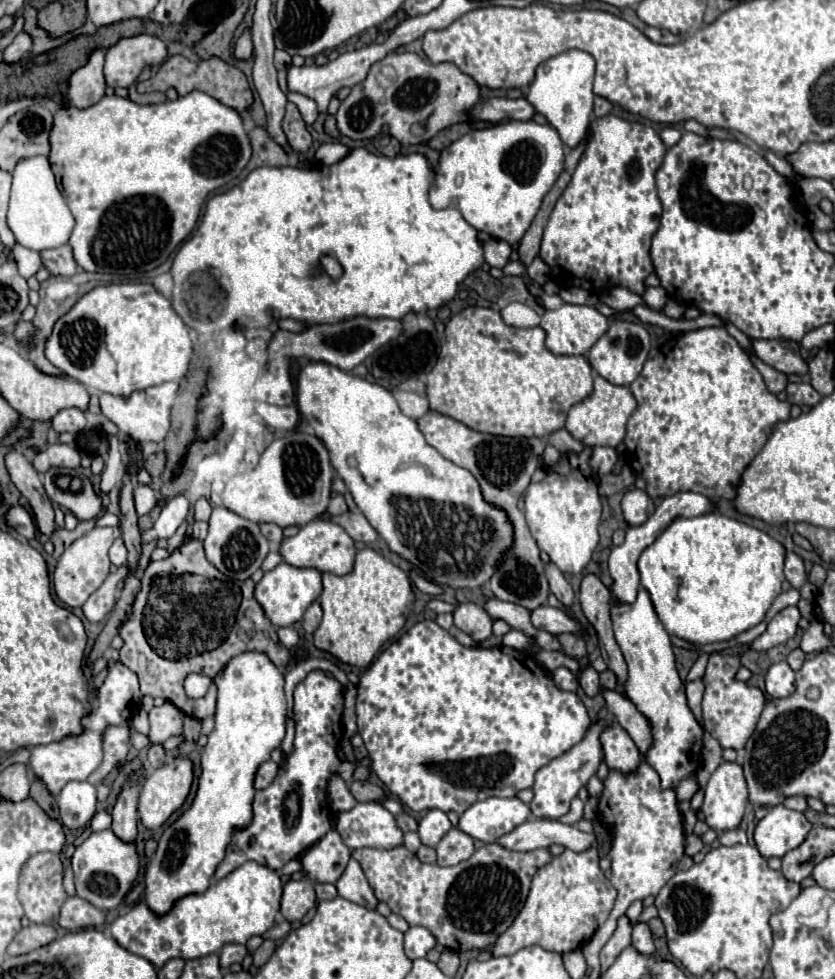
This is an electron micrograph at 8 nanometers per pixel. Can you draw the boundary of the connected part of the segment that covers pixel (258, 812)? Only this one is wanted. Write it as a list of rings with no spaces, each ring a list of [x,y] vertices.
[[[312,671],[304,681],[298,683],[294,691],[294,721],[296,721],[296,739],[294,739],[294,749],[290,755],[286,755],[284,763],[278,769],[276,779],[266,787],[256,791],[254,801],[252,801],[252,821],[248,827],[234,829],[232,841],[226,849],[224,861],[218,865],[214,879],[222,879],[234,869],[238,869],[246,861],[258,861],[266,867],[272,867],[280,871],[290,859],[300,857],[306,849],[310,849],[314,843],[318,843],[328,831],[330,831],[330,807],[326,809],[326,789],[328,789],[328,779],[330,775],[336,773],[342,775],[344,781],[352,781],[352,773],[358,765],[370,767],[370,759],[362,759],[358,763],[342,761],[338,757],[338,745],[342,741],[342,711],[344,711],[344,689],[334,677],[326,677],[322,671]]]

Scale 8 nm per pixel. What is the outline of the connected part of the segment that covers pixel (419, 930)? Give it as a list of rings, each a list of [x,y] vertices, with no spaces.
[[[410,927],[404,933],[404,951],[410,959],[426,957],[426,953],[434,947],[436,947],[436,937],[426,927]]]

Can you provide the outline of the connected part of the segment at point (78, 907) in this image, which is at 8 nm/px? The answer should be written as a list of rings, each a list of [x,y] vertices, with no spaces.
[[[78,895],[68,897],[60,909],[60,927],[74,931],[74,929],[84,929],[84,927],[98,927],[106,921],[106,913],[86,899],[80,899]]]

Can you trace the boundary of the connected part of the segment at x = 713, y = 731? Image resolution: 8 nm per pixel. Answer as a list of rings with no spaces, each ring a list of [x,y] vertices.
[[[710,655],[704,683],[706,683],[706,693],[702,701],[702,717],[706,719],[706,729],[708,733],[718,739],[722,747],[732,747],[732,749],[742,749],[746,741],[750,739],[752,731],[756,729],[758,717],[764,709],[766,697],[758,687],[750,687],[742,681],[734,681],[734,675],[738,671],[740,663],[738,657],[724,657],[724,655]]]

